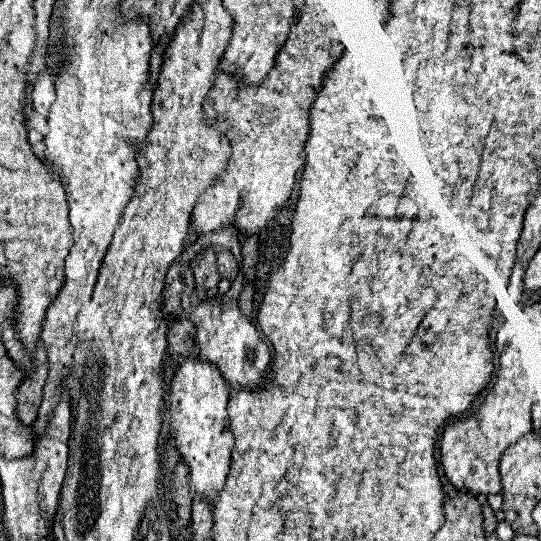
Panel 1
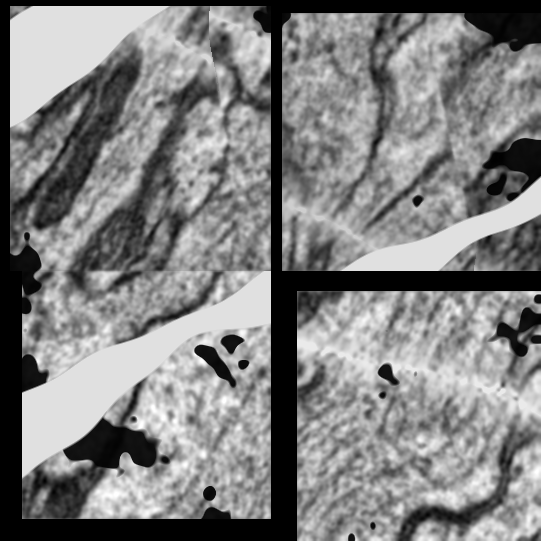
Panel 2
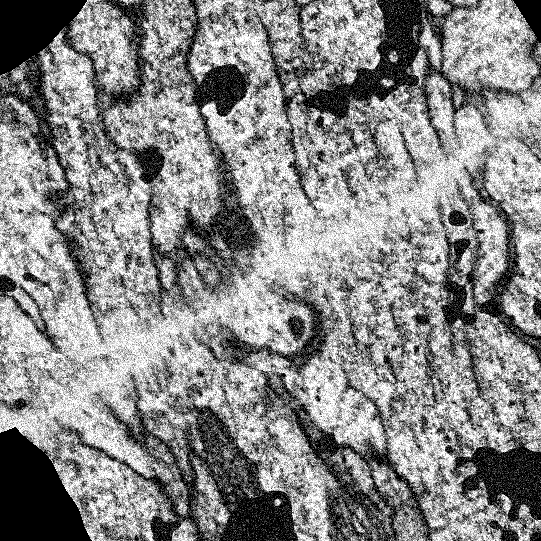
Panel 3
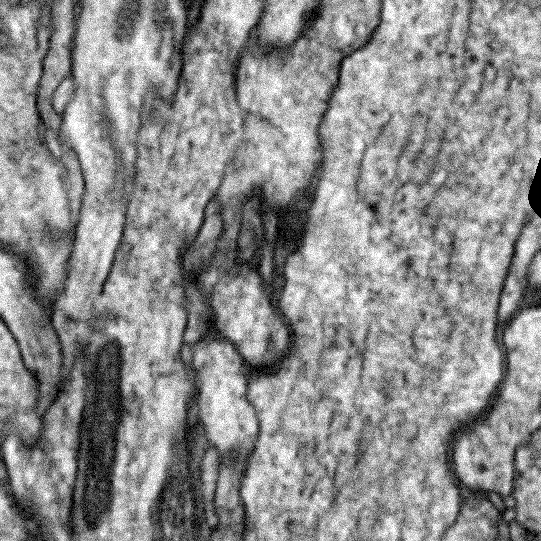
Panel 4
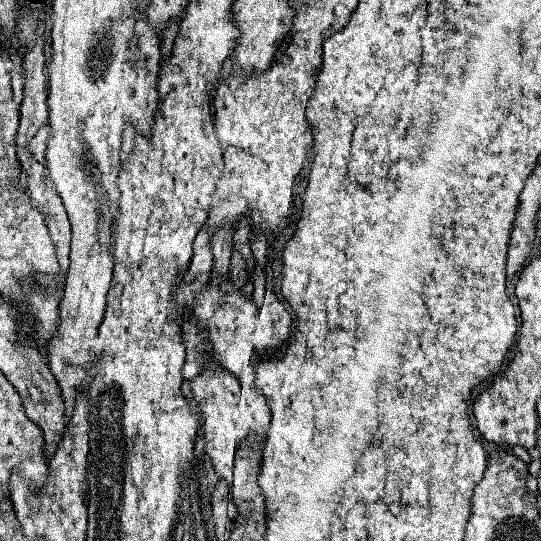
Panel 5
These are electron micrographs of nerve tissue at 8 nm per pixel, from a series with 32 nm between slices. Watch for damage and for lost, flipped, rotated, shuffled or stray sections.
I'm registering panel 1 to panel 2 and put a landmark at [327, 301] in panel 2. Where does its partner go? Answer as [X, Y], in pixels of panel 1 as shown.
[275, 272]

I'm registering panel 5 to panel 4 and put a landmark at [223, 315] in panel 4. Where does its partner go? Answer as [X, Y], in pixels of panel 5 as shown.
[220, 348]

